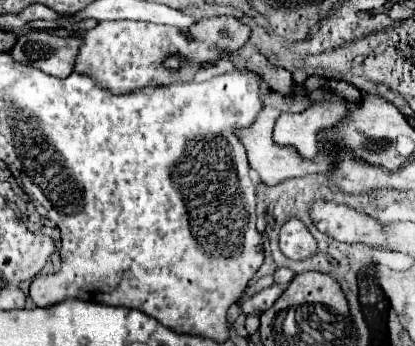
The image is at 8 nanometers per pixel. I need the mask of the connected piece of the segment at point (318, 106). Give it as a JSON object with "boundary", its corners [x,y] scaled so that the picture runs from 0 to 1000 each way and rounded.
{"boundary":[[[761,257],[747,275],[747,303],[733,321],[723,321],[723,327],[675,327],[675,338],[665,344],[665,361],[660,361],[655,402],[670,419],[708,425],[728,460],[761,465],[771,454],[771,436],[776,436],[771,408],[766,408],[766,384],[805,373],[834,338],[839,338],[839,292],[829,292],[819,275],[800,269],[795,257]]]}

